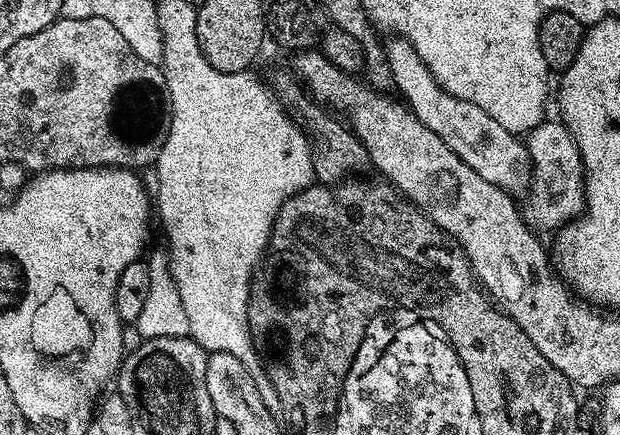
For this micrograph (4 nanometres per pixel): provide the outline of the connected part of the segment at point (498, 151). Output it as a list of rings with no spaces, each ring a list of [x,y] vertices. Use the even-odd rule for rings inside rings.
[[[392,38],[387,41],[388,65],[395,89],[408,105],[413,114],[423,122],[470,170],[478,170],[486,182],[494,182],[502,190],[513,194],[523,193],[530,184],[530,161],[528,149],[522,143],[521,137],[498,126],[486,110],[474,106],[474,102],[466,102],[454,94],[447,92],[438,81],[432,77],[426,62],[418,58],[416,48],[410,41],[403,38]]]

